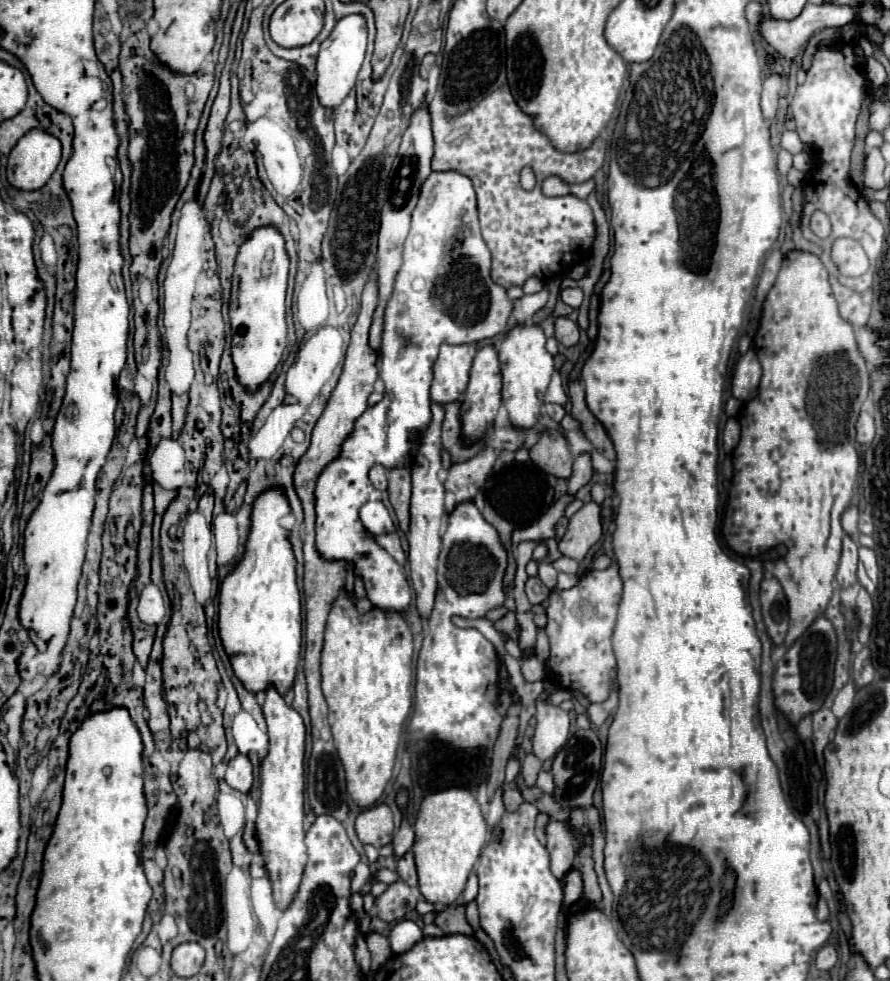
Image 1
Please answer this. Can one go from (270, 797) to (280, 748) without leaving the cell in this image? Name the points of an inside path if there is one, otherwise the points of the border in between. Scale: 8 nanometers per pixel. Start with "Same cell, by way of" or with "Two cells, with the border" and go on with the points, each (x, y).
Same cell, by way of (277, 773)

